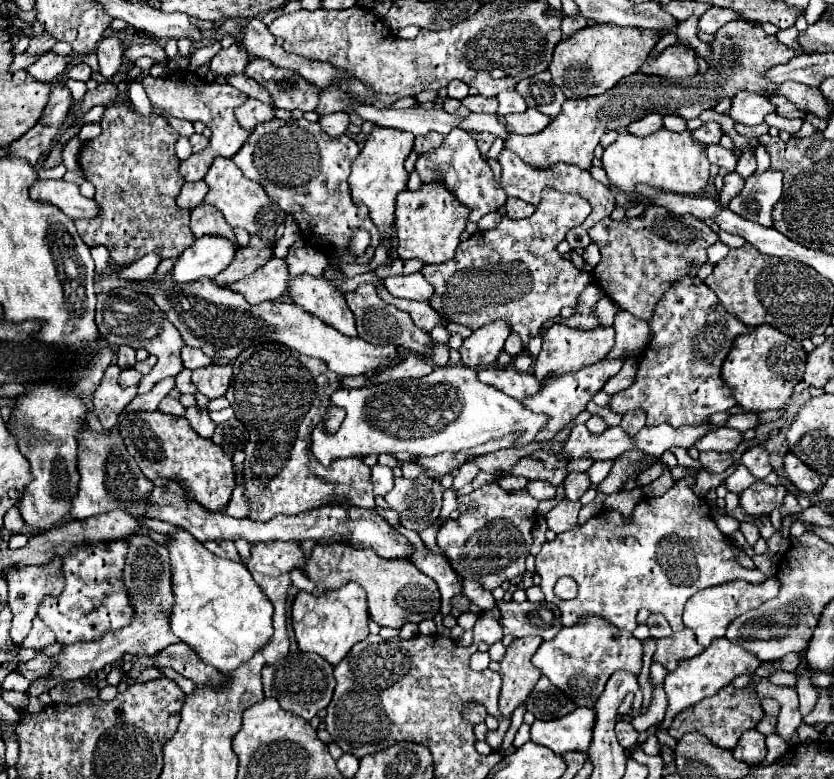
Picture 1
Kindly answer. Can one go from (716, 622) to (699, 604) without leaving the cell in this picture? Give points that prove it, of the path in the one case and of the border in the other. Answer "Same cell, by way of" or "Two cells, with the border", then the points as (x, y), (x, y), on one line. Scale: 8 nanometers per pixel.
Same cell, by way of (707, 613)

